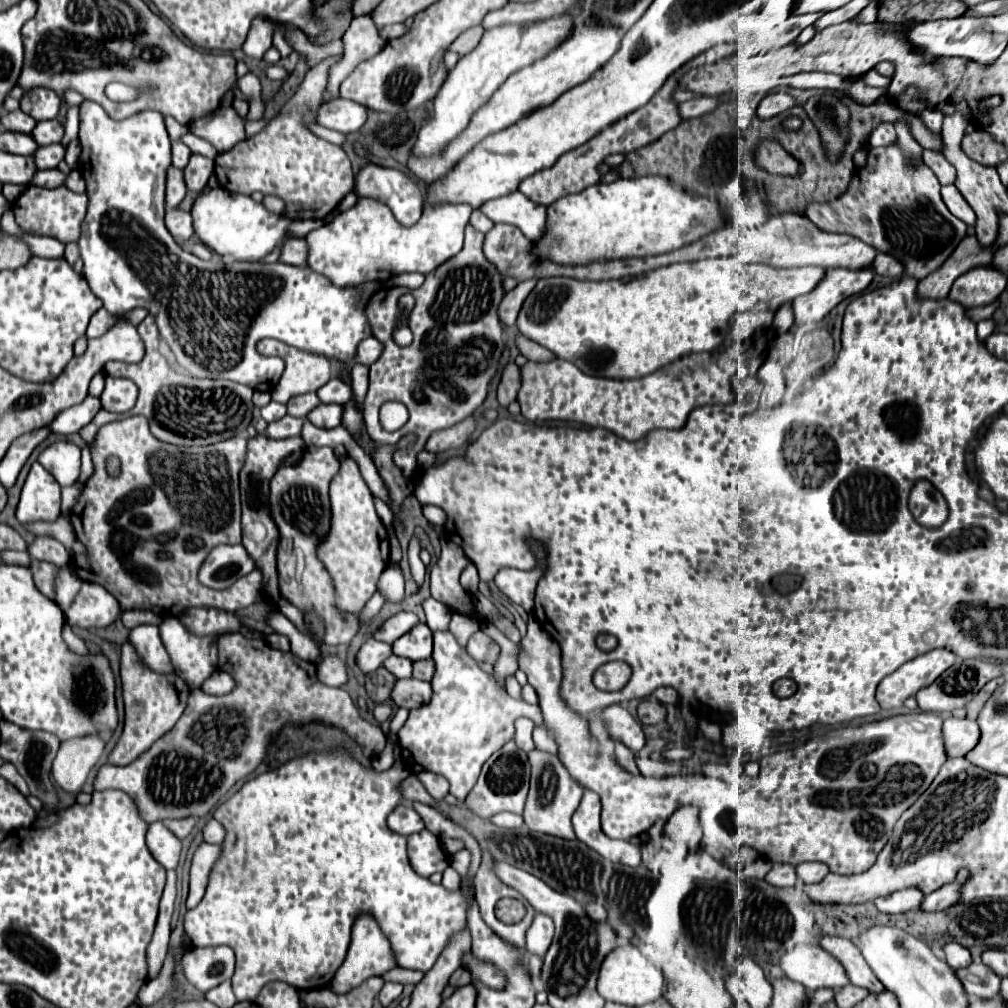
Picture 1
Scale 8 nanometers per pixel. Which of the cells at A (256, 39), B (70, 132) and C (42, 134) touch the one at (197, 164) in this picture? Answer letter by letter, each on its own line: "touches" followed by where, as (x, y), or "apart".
A: apart
B: apart
C: apart

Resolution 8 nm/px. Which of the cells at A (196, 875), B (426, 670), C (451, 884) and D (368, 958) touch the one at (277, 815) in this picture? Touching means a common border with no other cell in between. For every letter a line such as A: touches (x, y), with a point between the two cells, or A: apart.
A: touches (207, 879)
B: apart
C: touches (449, 890)
D: touches (381, 932)

